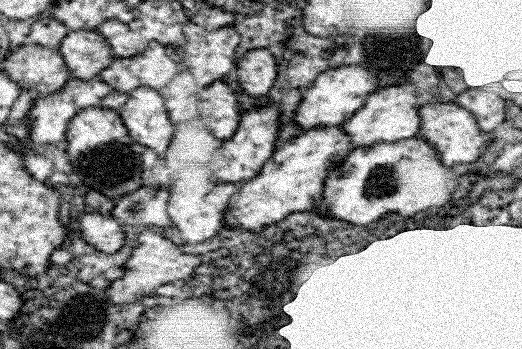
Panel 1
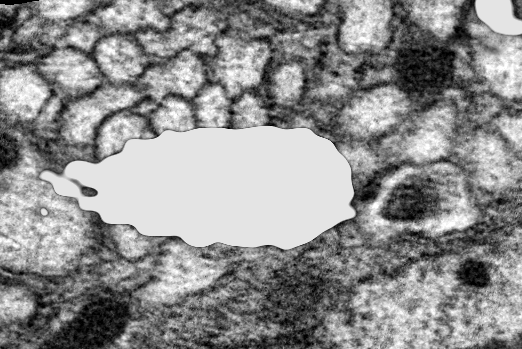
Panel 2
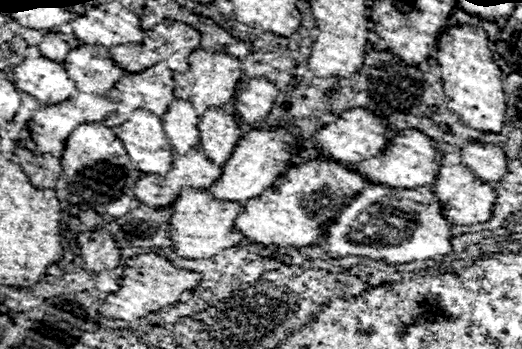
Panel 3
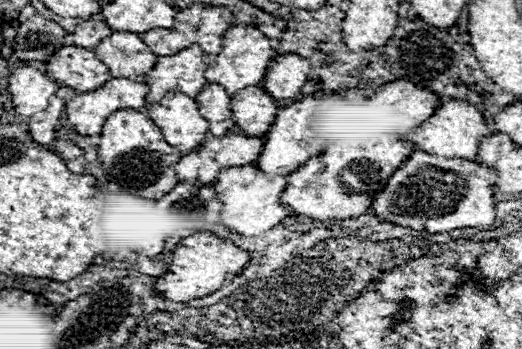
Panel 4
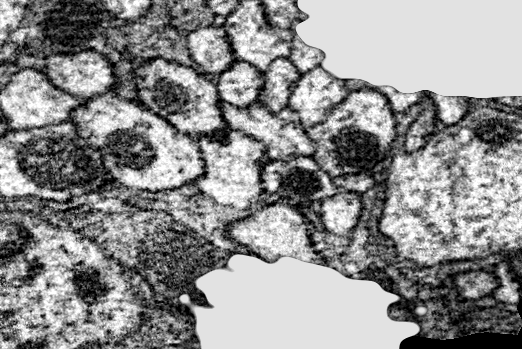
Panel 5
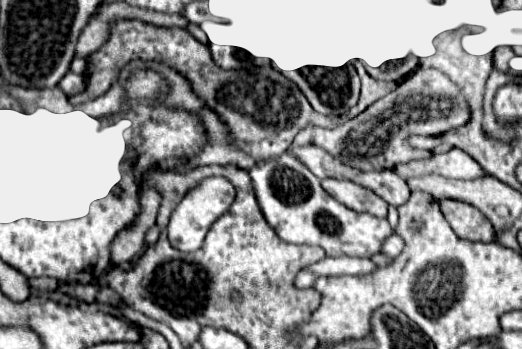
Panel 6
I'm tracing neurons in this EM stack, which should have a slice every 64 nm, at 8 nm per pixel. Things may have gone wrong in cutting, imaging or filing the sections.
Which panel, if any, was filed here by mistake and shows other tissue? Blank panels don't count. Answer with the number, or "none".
6

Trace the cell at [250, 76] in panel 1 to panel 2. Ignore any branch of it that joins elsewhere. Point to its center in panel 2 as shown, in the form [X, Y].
[285, 82]

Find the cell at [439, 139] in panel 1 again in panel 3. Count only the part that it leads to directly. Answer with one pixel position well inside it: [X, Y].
[467, 202]

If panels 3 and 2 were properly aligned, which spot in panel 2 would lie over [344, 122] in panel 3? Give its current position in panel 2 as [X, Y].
[376, 97]

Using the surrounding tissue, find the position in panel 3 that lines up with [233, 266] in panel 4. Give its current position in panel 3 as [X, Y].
[192, 284]

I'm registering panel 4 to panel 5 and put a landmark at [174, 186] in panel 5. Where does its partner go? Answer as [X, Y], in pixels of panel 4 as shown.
[318, 211]

